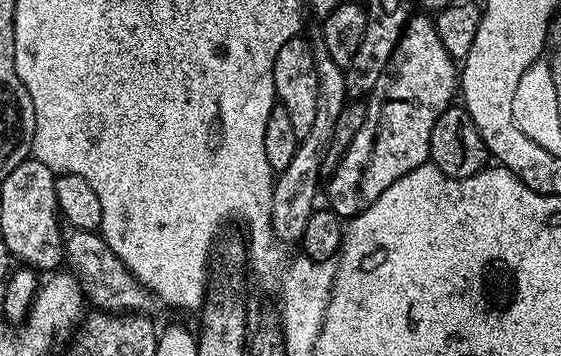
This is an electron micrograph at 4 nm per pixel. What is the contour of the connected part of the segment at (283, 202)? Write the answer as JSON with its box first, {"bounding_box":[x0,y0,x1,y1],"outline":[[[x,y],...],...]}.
{"bounding_box":[272,29,348,244],"outline":[[[314,29],[308,35],[312,57],[316,61],[316,81],[318,92],[316,93],[316,117],[312,120],[312,129],[301,136],[298,141],[295,157],[289,162],[288,167],[276,175],[274,180],[274,192],[272,193],[272,233],[279,244],[297,244],[304,237],[304,228],[308,225],[308,217],[316,210],[314,203],[320,199],[320,183],[323,178],[322,162],[324,153],[332,141],[332,129],[336,129],[336,121],[340,118],[340,109],[348,102],[346,94],[346,72],[332,56],[328,54],[328,48],[324,46],[324,37],[321,30]]]}

